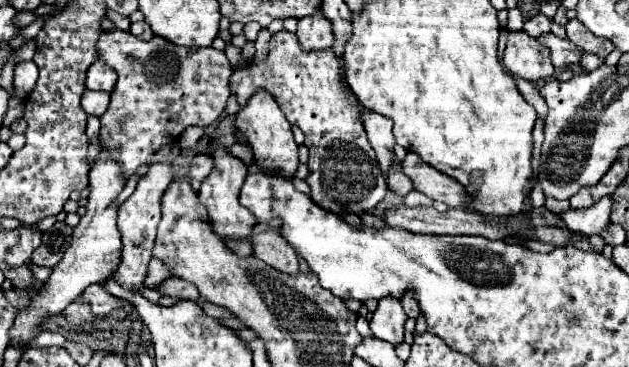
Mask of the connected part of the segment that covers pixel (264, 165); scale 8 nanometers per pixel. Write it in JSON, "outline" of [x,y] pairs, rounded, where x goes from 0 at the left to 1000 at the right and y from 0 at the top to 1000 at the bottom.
{"outline":[[[409,243],[405,264],[399,264],[396,281],[390,281],[380,297],[380,308],[374,313],[374,346],[390,368],[390,379],[402,401],[405,433],[415,460],[444,471],[453,482],[469,477],[475,433],[472,433],[472,390],[466,379],[463,341],[453,324],[453,313],[447,308],[440,275],[434,275],[434,264],[428,264],[428,253],[421,253],[421,243]]]}

